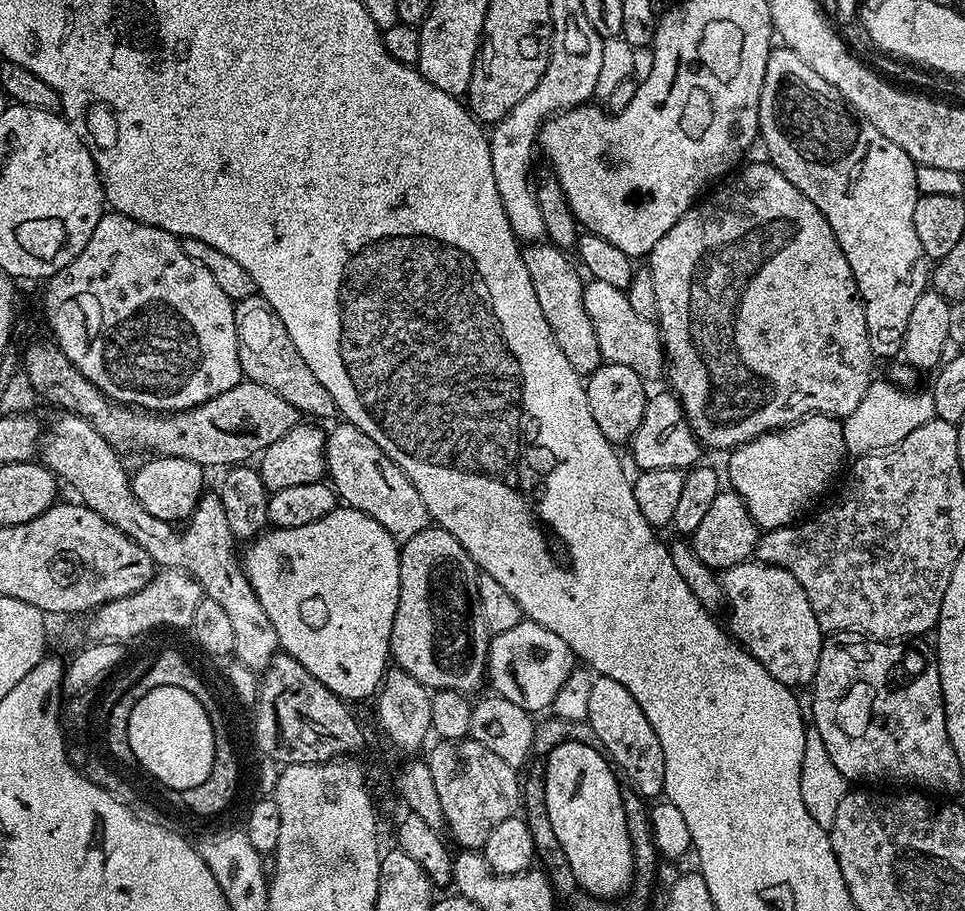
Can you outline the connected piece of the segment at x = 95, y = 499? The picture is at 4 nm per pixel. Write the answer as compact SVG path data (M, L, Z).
M61 411L56 415L60 416L54 417L49 424L47 421L46 431L42 436L44 467L49 468L63 483L65 480L80 495L77 496L79 503L85 504L90 510L94 510L94 514L106 518L110 526L114 526L119 532L126 534L134 542L138 542L138 546L142 546L142 550L150 554L150 558L157 566L161 569L181 568L184 572L189 572L200 583L201 593L207 599L220 603L222 610L226 610L226 615L230 617L234 629L234 656L242 666L248 667L250 671L257 674L271 668L272 660L281 651L280 639L274 630L274 622L266 618L266 610L262 610L262 602L258 602L258 594L254 594L254 586L250 586L250 578L244 572L238 548L236 552L238 541L232 535L230 522L226 522L226 510L222 506L219 491L205 491L198 506L183 525L184 532L176 532L177 525L173 521L154 518L154 514L150 514L150 510L146 510L142 502L138 502L132 489L130 472L120 465L121 453L114 451L110 442L106 442L106 438L102 438L102 434L98 434L98 430L94 430L94 426L86 422L86 418L66 411Z

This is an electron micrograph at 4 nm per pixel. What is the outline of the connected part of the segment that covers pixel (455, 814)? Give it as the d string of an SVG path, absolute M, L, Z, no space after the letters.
M440 740L426 759L430 778L434 778L434 787L438 790L447 835L452 835L461 849L483 849L491 831L517 815L522 804L522 780L517 769L506 766L502 758L486 750L477 740Z

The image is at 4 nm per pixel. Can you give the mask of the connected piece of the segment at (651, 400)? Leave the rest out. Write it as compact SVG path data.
M665 390L665 392L653 391L649 395L646 402L646 410L642 414L642 423L632 435L630 441L631 448L632 460L637 464L637 469L640 472L645 472L646 470L670 470L671 468L688 470L699 461L696 459L699 458L700 452L702 453L702 445L696 439L696 435L692 433L692 428L688 425L688 419L684 417L684 407L680 405L679 396L668 390Z

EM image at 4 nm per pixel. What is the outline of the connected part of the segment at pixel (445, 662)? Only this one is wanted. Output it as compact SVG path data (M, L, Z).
M429 526L414 538L400 544L400 593L398 610L394 614L394 626L390 630L388 647L395 667L406 670L410 678L422 682L429 690L454 690L465 694L485 683L488 671L488 645L490 633L482 618L482 606L478 602L478 569L466 554L462 542L445 528Z

